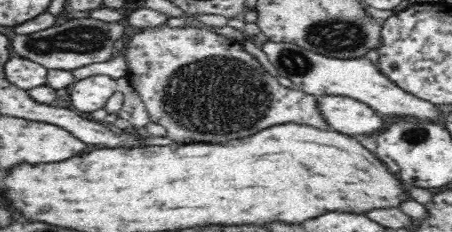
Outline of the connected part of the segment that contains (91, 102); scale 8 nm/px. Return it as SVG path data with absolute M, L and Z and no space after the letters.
M93 75L76 81L69 90L68 106L79 112L91 113L103 109L108 99L118 91L118 84L109 75Z

